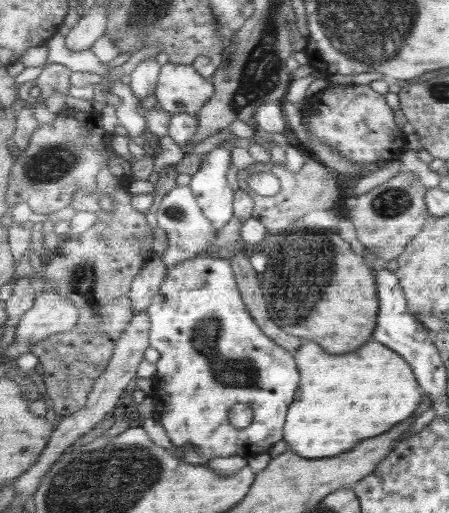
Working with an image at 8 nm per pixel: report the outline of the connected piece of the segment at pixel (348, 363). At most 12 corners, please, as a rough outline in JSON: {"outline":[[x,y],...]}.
{"outline":[[377,341],[349,355],[317,343],[285,441],[345,454],[415,419],[414,367]]}

